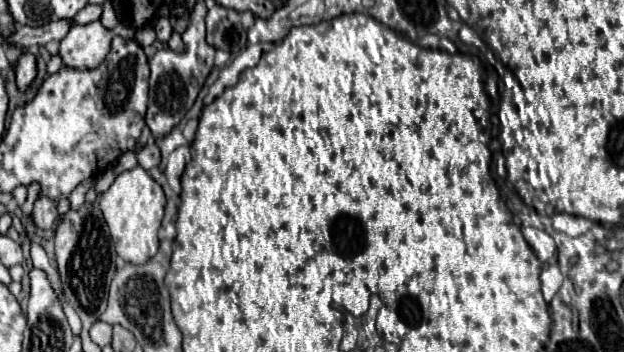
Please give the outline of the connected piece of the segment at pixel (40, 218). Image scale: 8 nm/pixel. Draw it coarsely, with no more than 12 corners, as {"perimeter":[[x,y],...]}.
{"perimeter":[[39,197],[35,227],[51,229],[59,213],[53,199]]}

